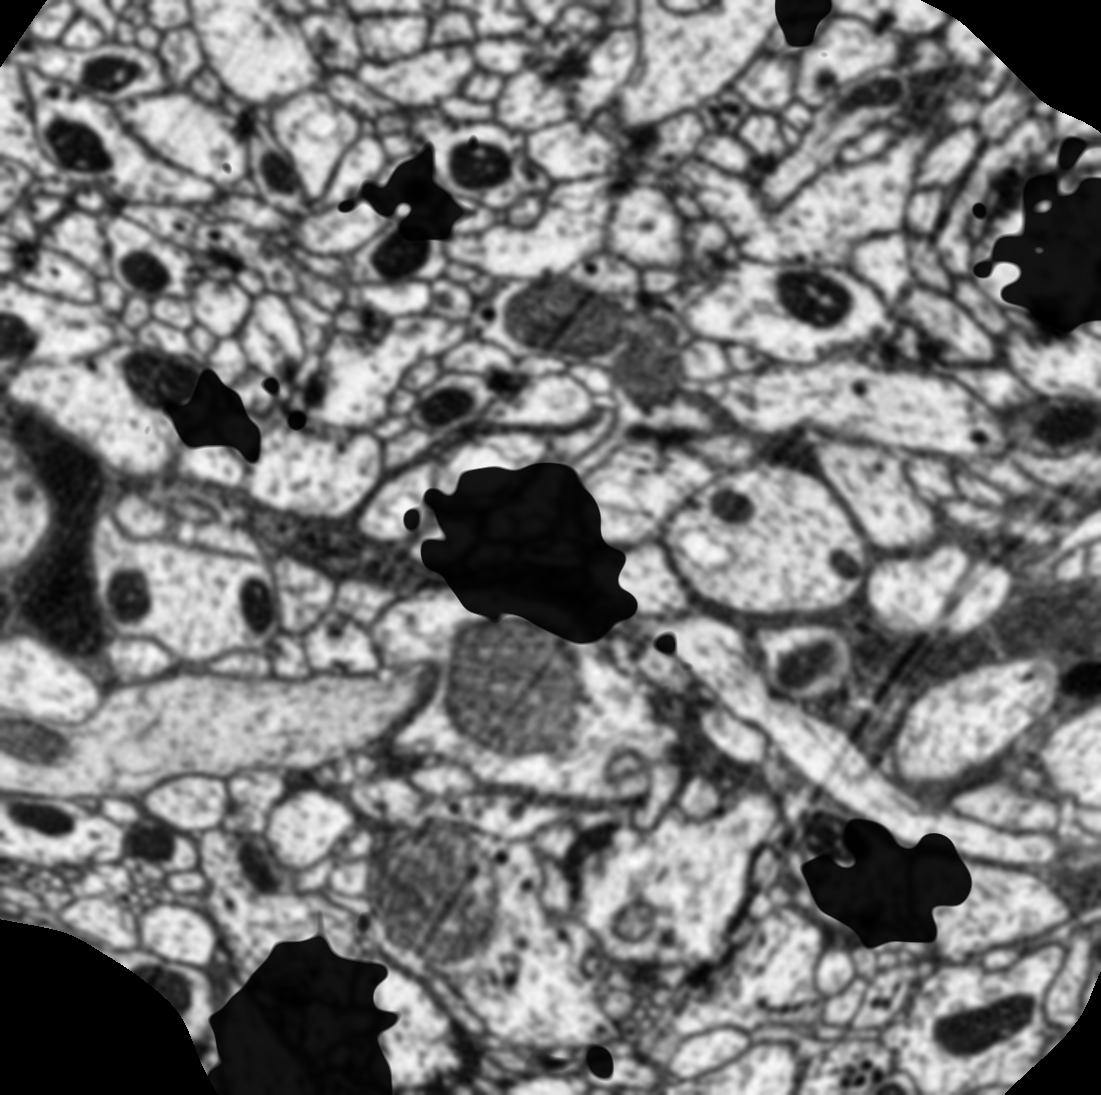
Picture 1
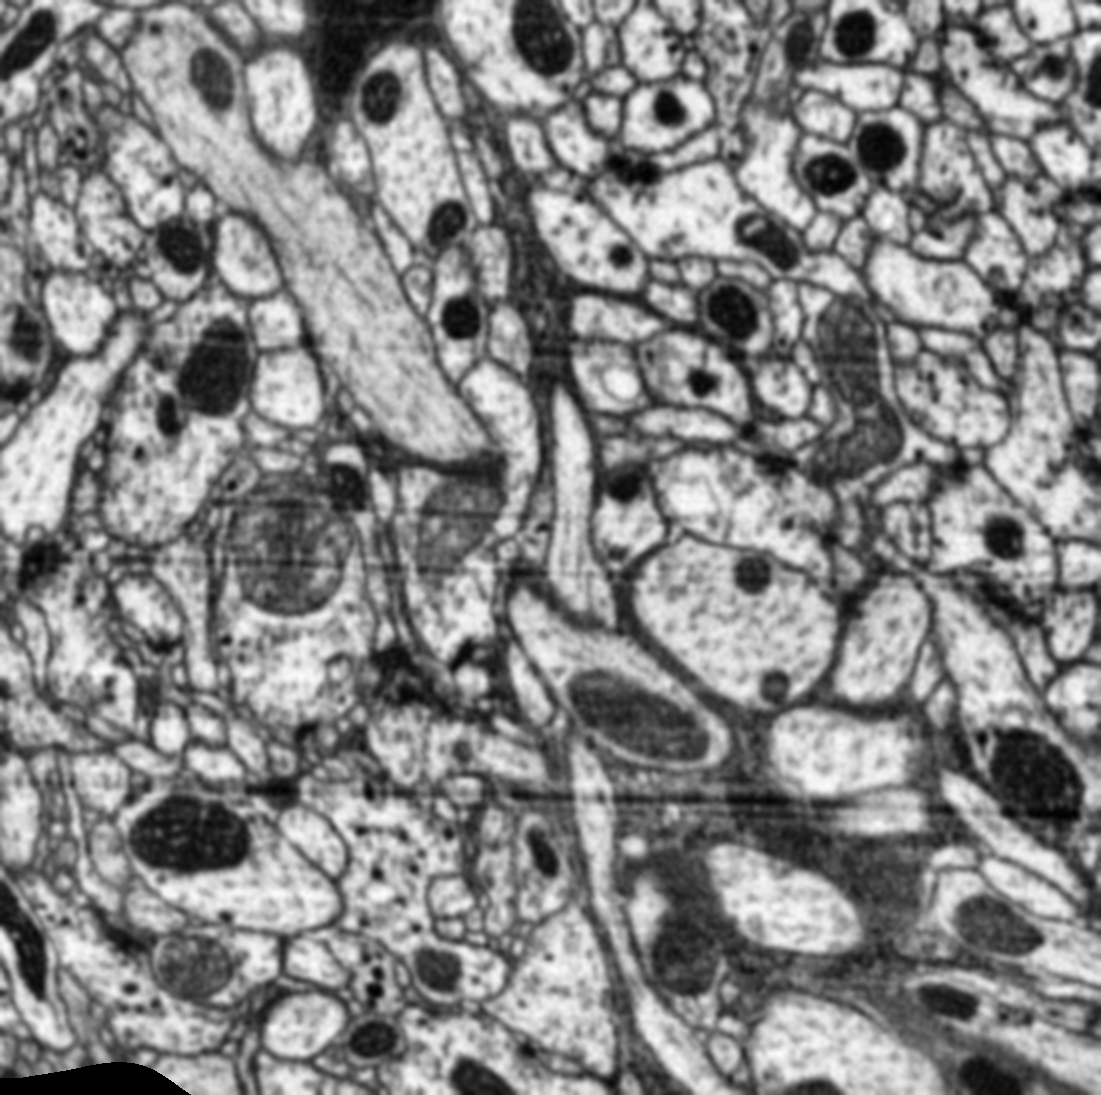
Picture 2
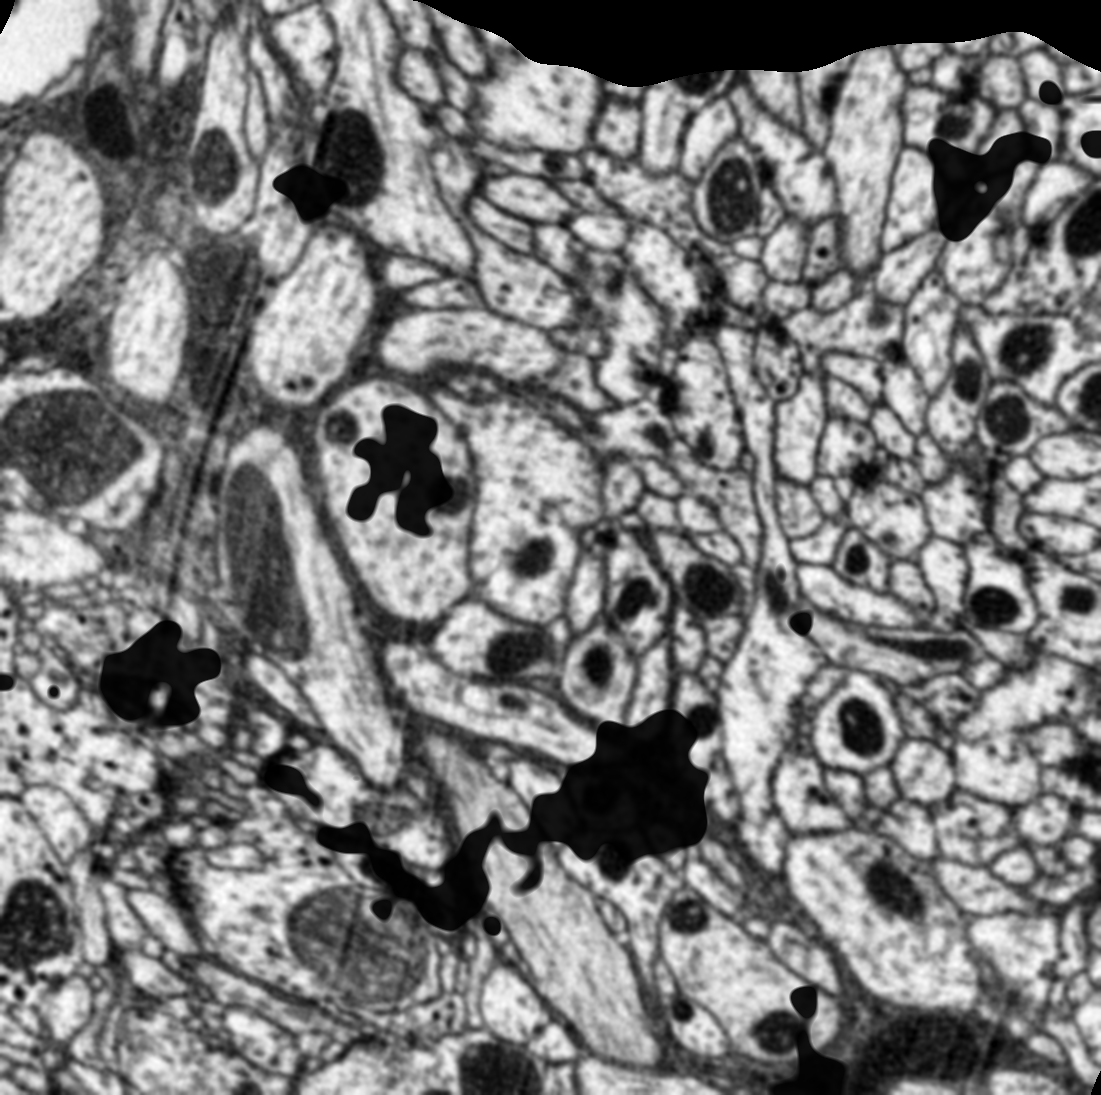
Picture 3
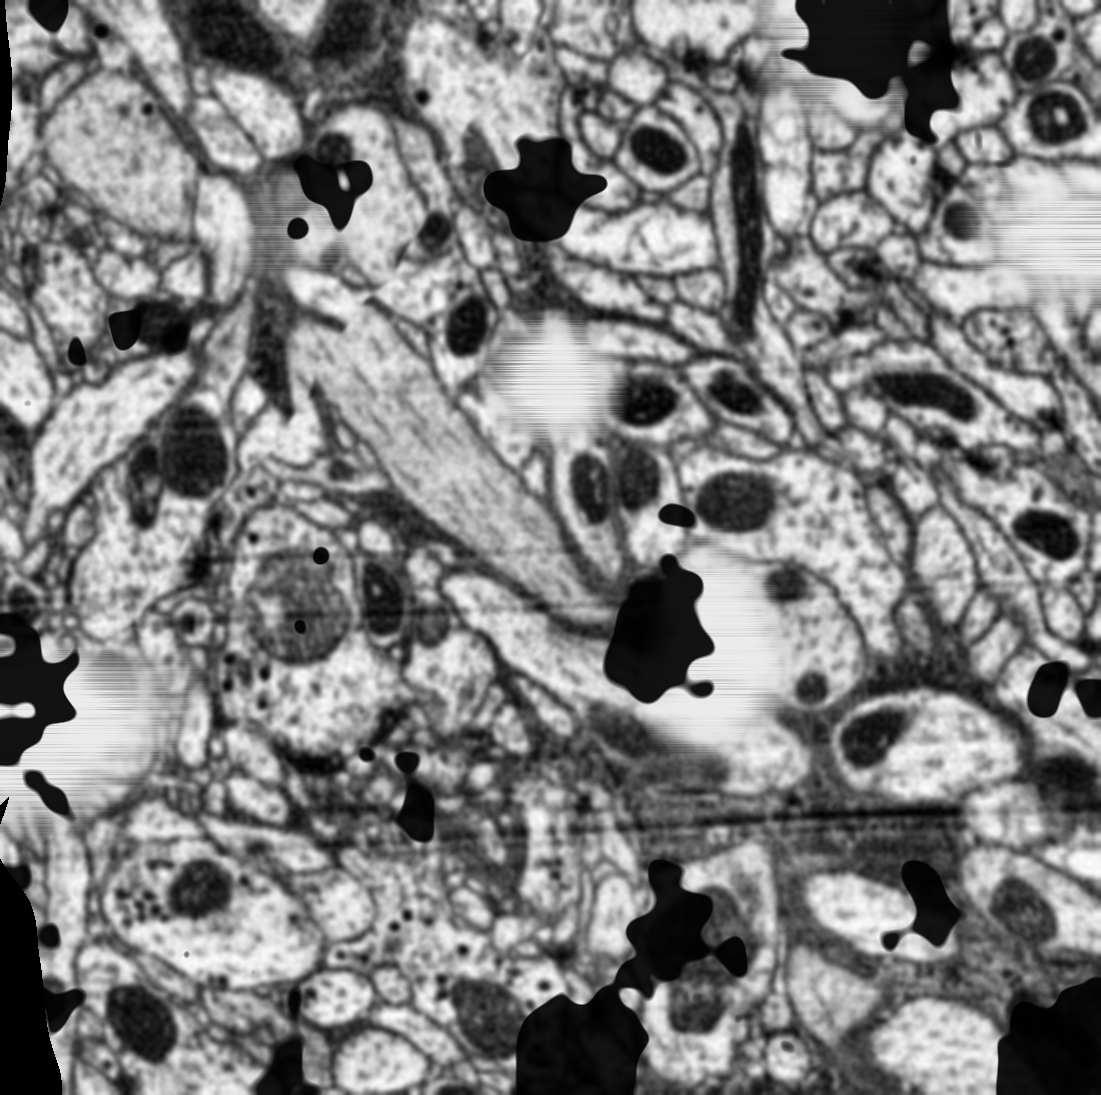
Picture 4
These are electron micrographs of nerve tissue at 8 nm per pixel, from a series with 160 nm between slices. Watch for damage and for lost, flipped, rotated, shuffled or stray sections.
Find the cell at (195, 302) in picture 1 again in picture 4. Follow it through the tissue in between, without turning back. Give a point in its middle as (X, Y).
(638, 78)

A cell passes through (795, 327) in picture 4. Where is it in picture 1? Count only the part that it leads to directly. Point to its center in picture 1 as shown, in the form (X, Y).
(471, 355)

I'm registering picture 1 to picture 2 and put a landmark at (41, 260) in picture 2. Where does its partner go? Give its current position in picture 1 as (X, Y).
(92, 936)

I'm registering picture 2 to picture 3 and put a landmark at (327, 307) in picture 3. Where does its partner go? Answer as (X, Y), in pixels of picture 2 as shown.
(890, 728)

